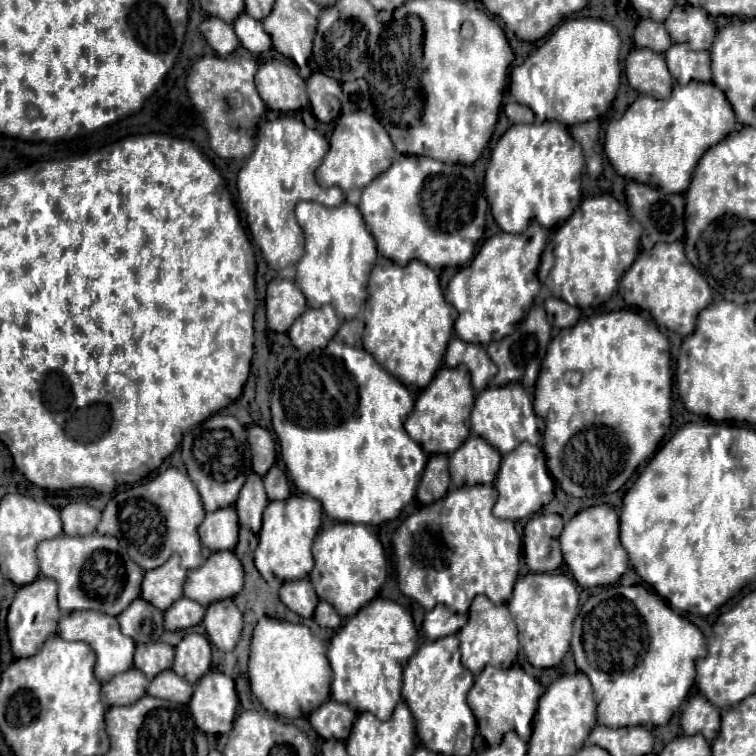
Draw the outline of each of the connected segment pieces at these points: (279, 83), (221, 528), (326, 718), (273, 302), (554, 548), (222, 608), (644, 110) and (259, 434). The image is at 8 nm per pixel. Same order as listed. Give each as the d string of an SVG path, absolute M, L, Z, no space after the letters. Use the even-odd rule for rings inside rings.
M281 60L261 64L255 74L255 86L271 110L293 112L307 106L305 80Z
M233 506L209 512L199 528L201 542L211 550L233 550L237 544L237 514Z
M327 700L309 716L313 730L325 740L347 740L353 720L355 712L351 708L345 708L345 704L337 704L335 700Z
M275 278L267 284L267 326L273 332L287 332L301 316L301 312L307 310L307 300L303 292L297 288L293 280L287 278Z
M539 514L525 524L523 550L525 564L533 572L553 572L561 566L559 534L563 528L563 518L559 514Z
M217 600L207 606L205 618L203 618L205 630L209 634L209 640L219 650L233 650L241 630L243 630L243 616L237 612L237 606L233 600Z
M675 84L667 100L639 96L619 120L607 126L603 150L615 172L623 178L660 188L663 192L683 194L699 156L709 146L723 140L733 128L733 108L715 84ZM637 140L641 140L641 144L637 144Z
M249 426L249 444L251 444L251 454L253 454L253 470L259 476L265 476L265 472L273 466L275 462L275 440L273 436L261 428L261 426Z

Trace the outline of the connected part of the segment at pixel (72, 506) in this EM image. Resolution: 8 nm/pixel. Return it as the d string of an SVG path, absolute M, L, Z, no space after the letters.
M69 502L65 508L61 508L61 520L67 536L85 536L95 532L101 512L85 502Z

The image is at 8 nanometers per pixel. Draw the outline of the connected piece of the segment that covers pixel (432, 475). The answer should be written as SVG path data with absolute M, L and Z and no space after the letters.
M433 454L419 480L417 500L421 504L433 504L449 490L449 460L445 454Z

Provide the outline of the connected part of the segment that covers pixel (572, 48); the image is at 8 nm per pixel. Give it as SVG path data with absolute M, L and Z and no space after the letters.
M599 18L565 20L529 58L511 72L511 96L533 110L535 122L555 120L565 126L589 122L607 112L619 80L619 34Z

